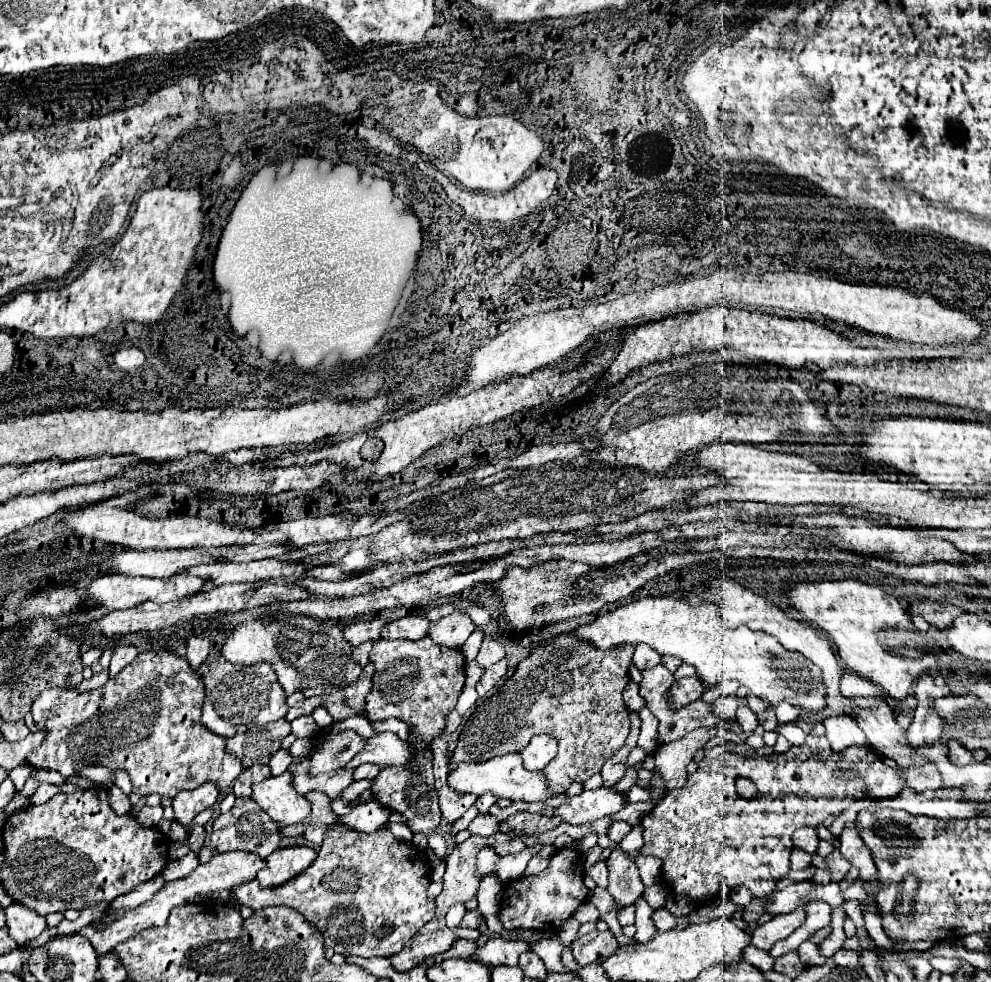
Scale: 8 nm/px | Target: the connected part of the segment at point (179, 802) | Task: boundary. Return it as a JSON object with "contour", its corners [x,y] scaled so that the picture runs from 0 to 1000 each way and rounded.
{"contour":[[[208,796],[204,798],[202,802],[198,804],[184,804],[182,809],[176,811],[174,815],[174,823],[176,823],[176,833],[184,839],[184,841],[190,841],[194,837],[194,833],[212,823],[218,815],[220,815],[220,802],[214,798],[214,796]]]}

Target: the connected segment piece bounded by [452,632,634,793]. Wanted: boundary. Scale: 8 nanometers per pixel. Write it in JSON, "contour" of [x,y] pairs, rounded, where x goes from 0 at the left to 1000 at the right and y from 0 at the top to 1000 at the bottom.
{"contour":[[[569,644],[551,652],[535,668],[531,668],[519,682],[517,688],[488,715],[484,715],[474,731],[468,735],[462,749],[462,758],[456,766],[456,776],[490,776],[498,770],[513,766],[525,766],[531,756],[541,747],[555,747],[563,754],[565,764],[548,787],[555,807],[567,808],[577,796],[591,796],[597,788],[605,786],[607,778],[620,770],[636,747],[636,725],[628,711],[634,697],[634,678],[638,676],[640,658],[618,658],[614,662],[599,660],[595,654],[581,648],[581,644]]]}

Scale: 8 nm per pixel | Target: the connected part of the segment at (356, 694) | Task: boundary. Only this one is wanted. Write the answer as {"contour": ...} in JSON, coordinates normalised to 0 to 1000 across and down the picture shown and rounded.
{"contour":[[[372,675],[366,680],[366,683],[359,695],[359,701],[356,701],[356,696],[351,701],[339,703],[337,707],[333,707],[331,711],[321,711],[321,709],[308,711],[305,721],[293,721],[289,733],[295,735],[301,729],[313,727],[319,719],[329,719],[331,725],[335,727],[335,731],[339,735],[349,733],[353,729],[365,729],[369,715],[369,708],[375,700],[375,691],[378,686],[378,680],[375,675]]]}

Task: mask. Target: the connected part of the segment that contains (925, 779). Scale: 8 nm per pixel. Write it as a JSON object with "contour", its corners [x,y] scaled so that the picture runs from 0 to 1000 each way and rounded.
{"contour":[[[934,776],[930,780],[918,782],[914,786],[914,796],[918,802],[924,807],[934,807],[934,804],[949,804],[951,802],[951,788],[947,786],[942,776]]]}

